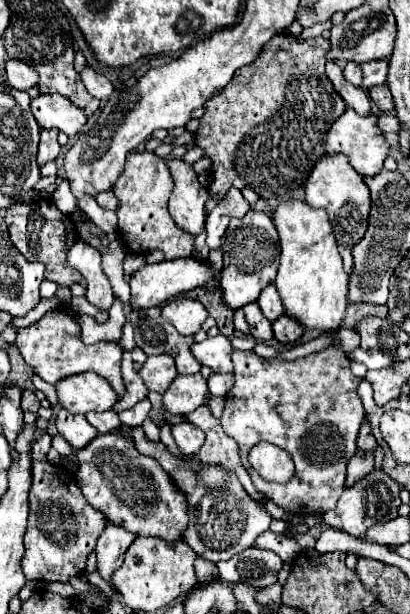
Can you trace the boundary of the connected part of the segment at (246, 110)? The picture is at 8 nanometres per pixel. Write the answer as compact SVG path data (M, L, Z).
M292 34L274 36L274 40L264 46L258 60L240 68L220 98L214 96L208 102L206 114L200 118L200 128L196 130L196 144L202 146L206 150L206 158L214 162L210 170L210 198L206 202L208 212L218 204L218 194L226 194L230 186L240 190L252 188L260 198L280 200L292 198L292 194L304 186L314 160L326 152L324 142L332 122L346 110L346 102L338 96L332 82L324 74L328 50L330 42L322 36L308 40L298 40Z

